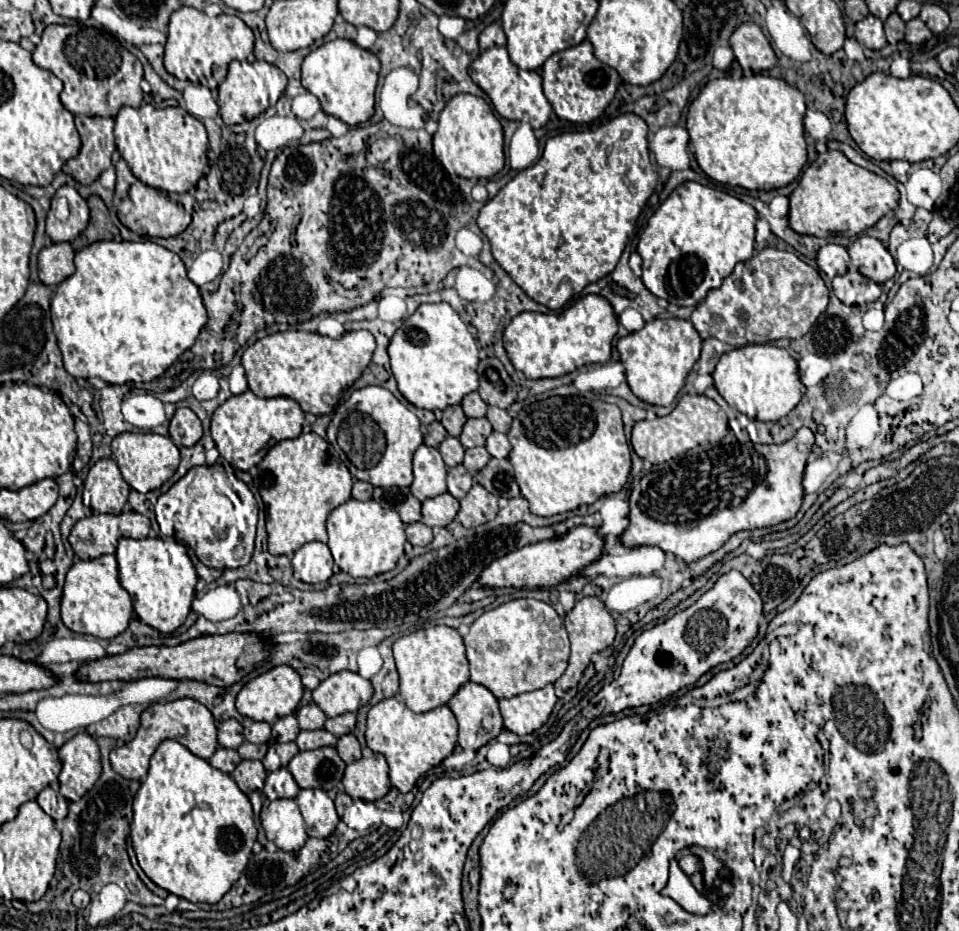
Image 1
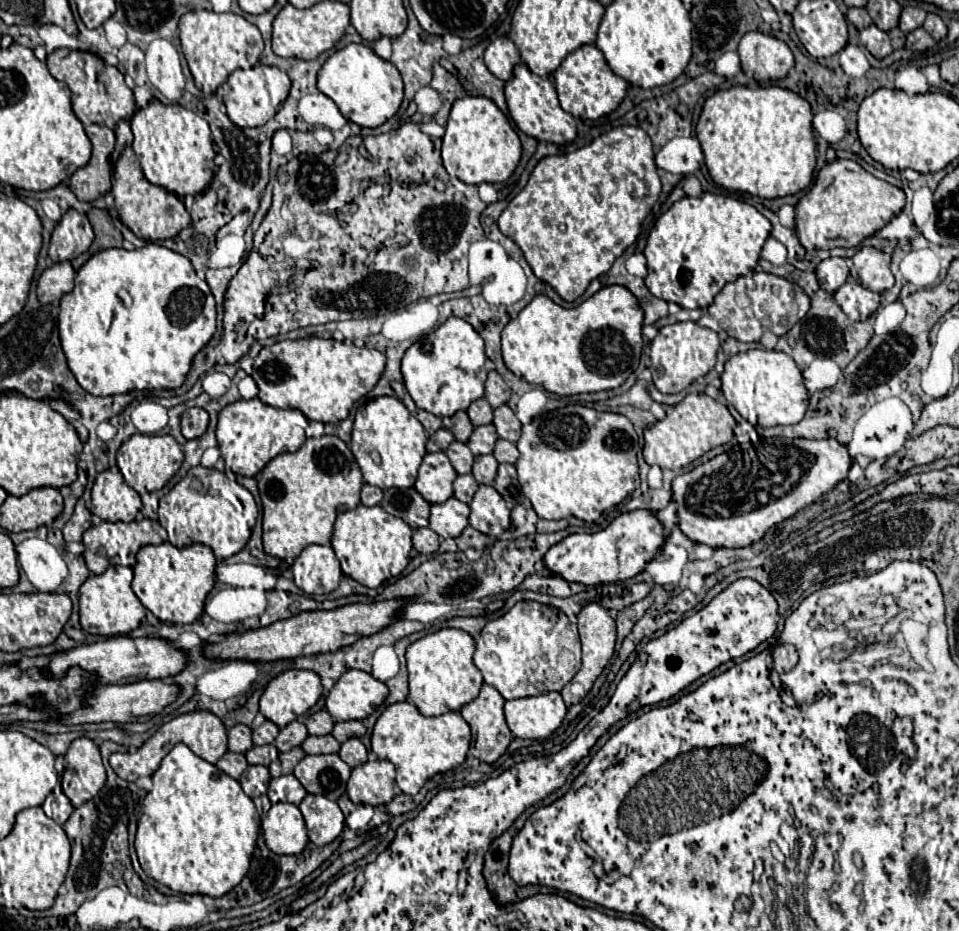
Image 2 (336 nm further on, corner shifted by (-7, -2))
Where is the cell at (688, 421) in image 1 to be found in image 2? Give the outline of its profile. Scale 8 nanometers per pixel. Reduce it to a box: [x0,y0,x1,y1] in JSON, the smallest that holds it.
[643,393,735,469]

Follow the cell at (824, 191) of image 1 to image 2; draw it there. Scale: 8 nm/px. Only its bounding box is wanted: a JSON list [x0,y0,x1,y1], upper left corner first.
[795,159,903,249]

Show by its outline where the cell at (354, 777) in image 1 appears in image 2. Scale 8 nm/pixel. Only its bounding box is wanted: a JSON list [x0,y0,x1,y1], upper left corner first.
[349,759,395,805]

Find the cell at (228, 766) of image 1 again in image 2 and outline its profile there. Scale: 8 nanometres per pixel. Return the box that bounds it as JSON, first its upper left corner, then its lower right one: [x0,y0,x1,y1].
[215,751,249,779]

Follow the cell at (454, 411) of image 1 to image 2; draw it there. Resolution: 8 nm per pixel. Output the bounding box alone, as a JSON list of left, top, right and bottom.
[451,411,473,443]

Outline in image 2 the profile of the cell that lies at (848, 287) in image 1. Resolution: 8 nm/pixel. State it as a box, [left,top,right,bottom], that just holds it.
[835,279,881,321]

